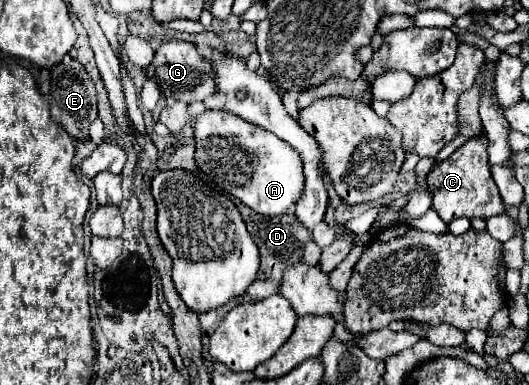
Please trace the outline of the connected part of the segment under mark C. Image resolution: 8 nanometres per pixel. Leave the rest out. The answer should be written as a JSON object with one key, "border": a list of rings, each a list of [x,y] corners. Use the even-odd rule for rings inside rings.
{"border":[[[485,134],[471,138],[465,146],[455,150],[447,160],[433,166],[427,176],[427,186],[433,196],[433,210],[445,220],[457,220],[461,216],[467,218],[491,218],[505,212],[501,196],[497,196],[497,186],[489,176],[489,162],[487,162],[487,146]]]}

